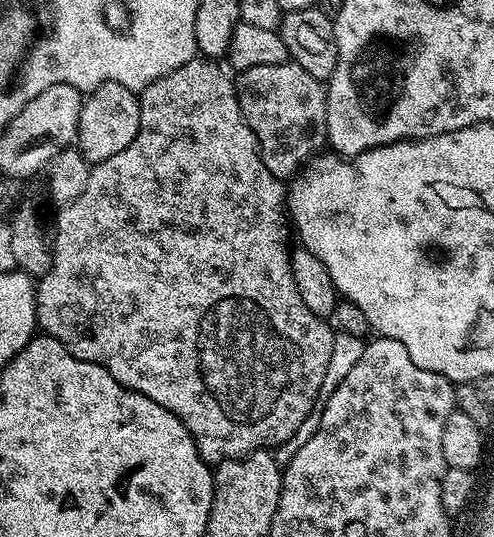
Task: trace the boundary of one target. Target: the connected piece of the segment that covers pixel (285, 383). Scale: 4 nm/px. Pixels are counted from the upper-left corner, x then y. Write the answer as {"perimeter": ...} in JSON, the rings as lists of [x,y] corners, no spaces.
{"perimeter":[[[194,58],[191,62],[179,66],[179,70],[175,70],[155,82],[151,82],[146,86],[145,91],[140,93],[139,134],[135,134],[135,138],[131,138],[131,146],[126,146],[124,150],[119,150],[119,154],[111,154],[111,158],[92,165],[89,170],[89,177],[87,178],[87,187],[83,189],[83,194],[79,194],[79,198],[75,198],[58,211],[61,213],[57,216],[57,233],[52,233],[51,236],[53,246],[51,270],[47,270],[47,274],[36,281],[38,329],[44,335],[58,340],[75,358],[106,368],[111,374],[111,378],[115,378],[115,382],[119,382],[124,388],[135,390],[139,394],[143,394],[147,398],[159,402],[159,406],[171,410],[171,414],[175,414],[175,418],[179,418],[185,423],[187,430],[191,434],[191,438],[195,442],[195,446],[199,450],[199,454],[204,458],[206,464],[210,466],[216,466],[222,464],[224,460],[234,460],[252,452],[275,450],[280,444],[287,442],[291,438],[291,434],[295,434],[295,430],[299,430],[299,425],[303,423],[303,418],[307,418],[307,414],[314,411],[316,404],[313,403],[316,400],[318,403],[319,397],[321,396],[323,374],[327,374],[327,362],[331,362],[331,346],[333,345],[334,334],[334,329],[324,319],[316,317],[315,314],[307,310],[306,306],[300,300],[299,292],[296,289],[295,278],[292,277],[292,263],[289,261],[291,251],[291,243],[289,244],[289,236],[291,240],[291,224],[287,219],[286,185],[282,181],[277,180],[275,174],[271,174],[271,170],[267,170],[267,166],[263,166],[261,147],[257,144],[257,139],[251,130],[251,126],[247,126],[247,122],[239,110],[237,89],[234,81],[231,79],[231,76],[229,80],[228,74],[230,75],[230,73],[224,67],[221,69],[217,64],[220,63],[214,62],[209,58]]]}

